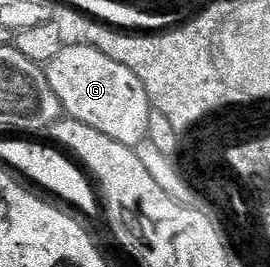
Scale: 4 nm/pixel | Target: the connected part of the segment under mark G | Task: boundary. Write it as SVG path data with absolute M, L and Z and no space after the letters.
M69 42L44 69L47 82L51 82L51 90L55 90L55 98L59 98L68 119L83 122L91 130L99 130L99 134L107 134L107 138L115 138L115 142L123 142L132 149L148 137L151 105L147 90L115 58L107 58L107 54L86 44Z

